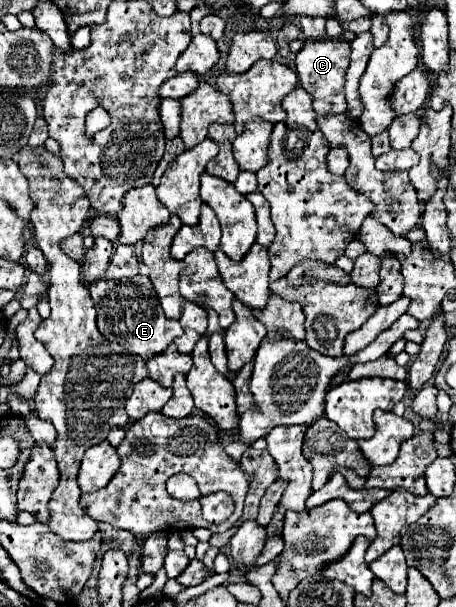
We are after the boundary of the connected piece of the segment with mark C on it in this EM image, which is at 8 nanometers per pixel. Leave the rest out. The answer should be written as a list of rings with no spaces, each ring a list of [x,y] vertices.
[[[306,42],[294,60],[300,86],[314,96],[314,110],[320,116],[346,112],[344,74],[350,66],[350,42]]]

